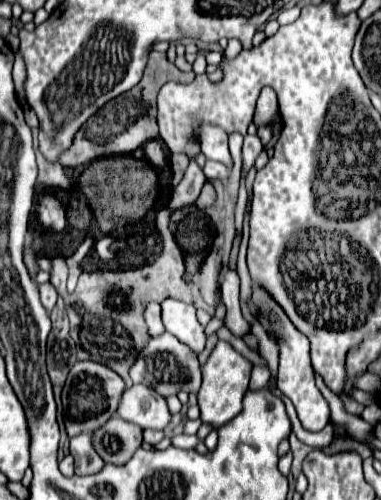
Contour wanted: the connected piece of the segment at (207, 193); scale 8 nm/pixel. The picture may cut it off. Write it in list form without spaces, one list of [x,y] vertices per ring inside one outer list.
[[[206,182],[206,184],[204,184],[204,188],[202,188],[200,198],[198,198],[194,204],[196,204],[200,210],[204,210],[204,208],[214,206],[214,202],[216,202],[216,190],[214,190],[212,182]]]

